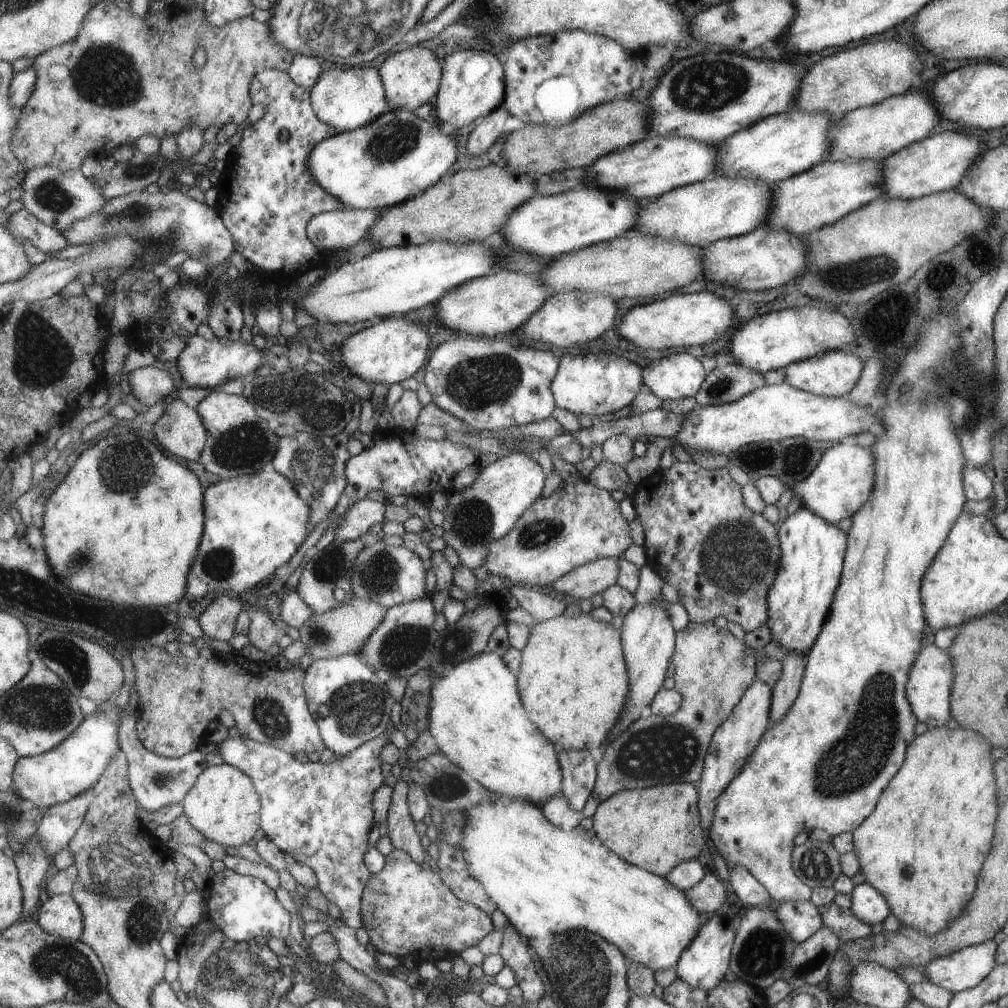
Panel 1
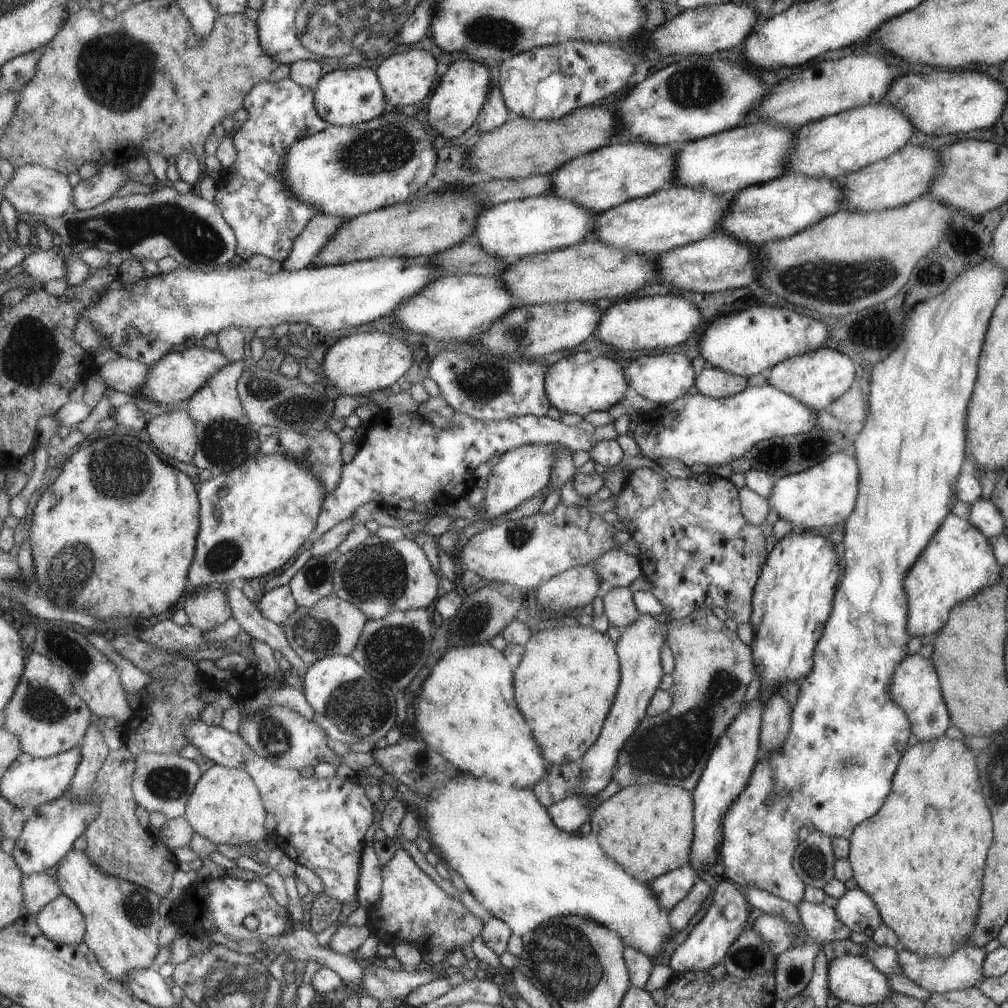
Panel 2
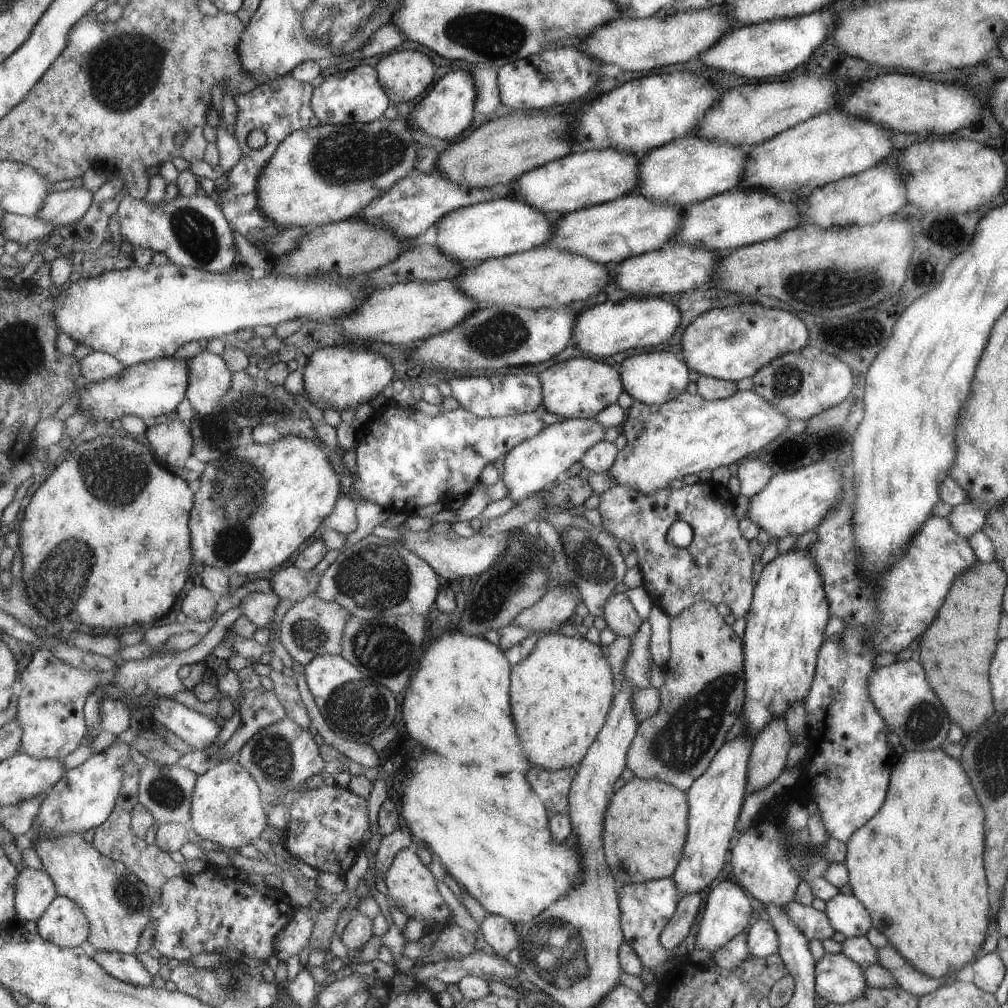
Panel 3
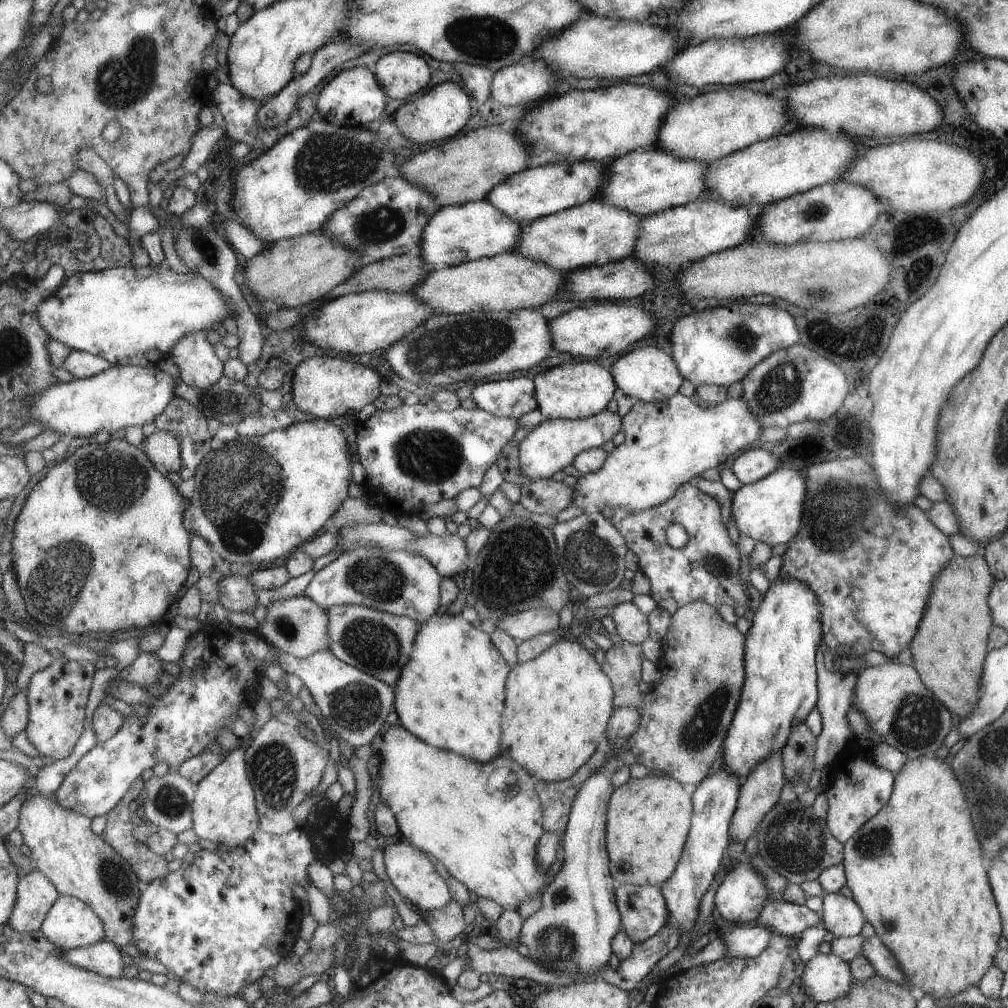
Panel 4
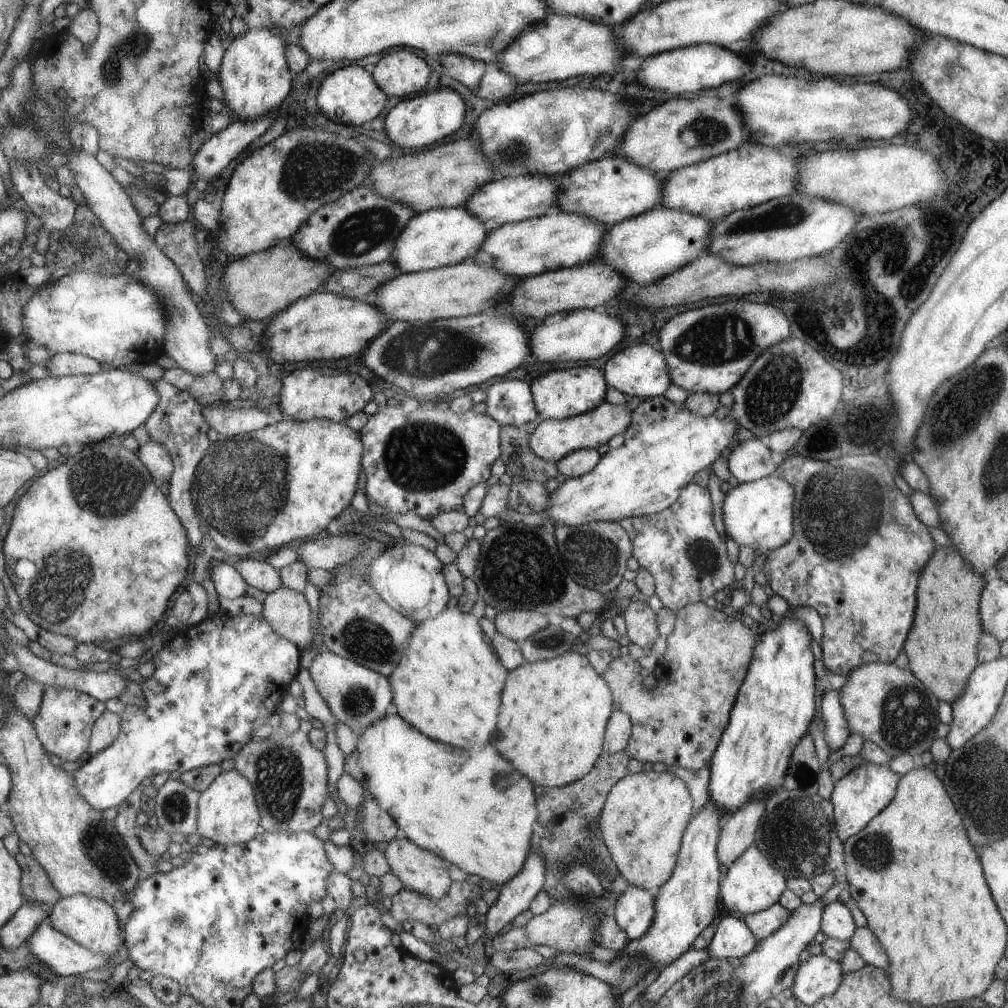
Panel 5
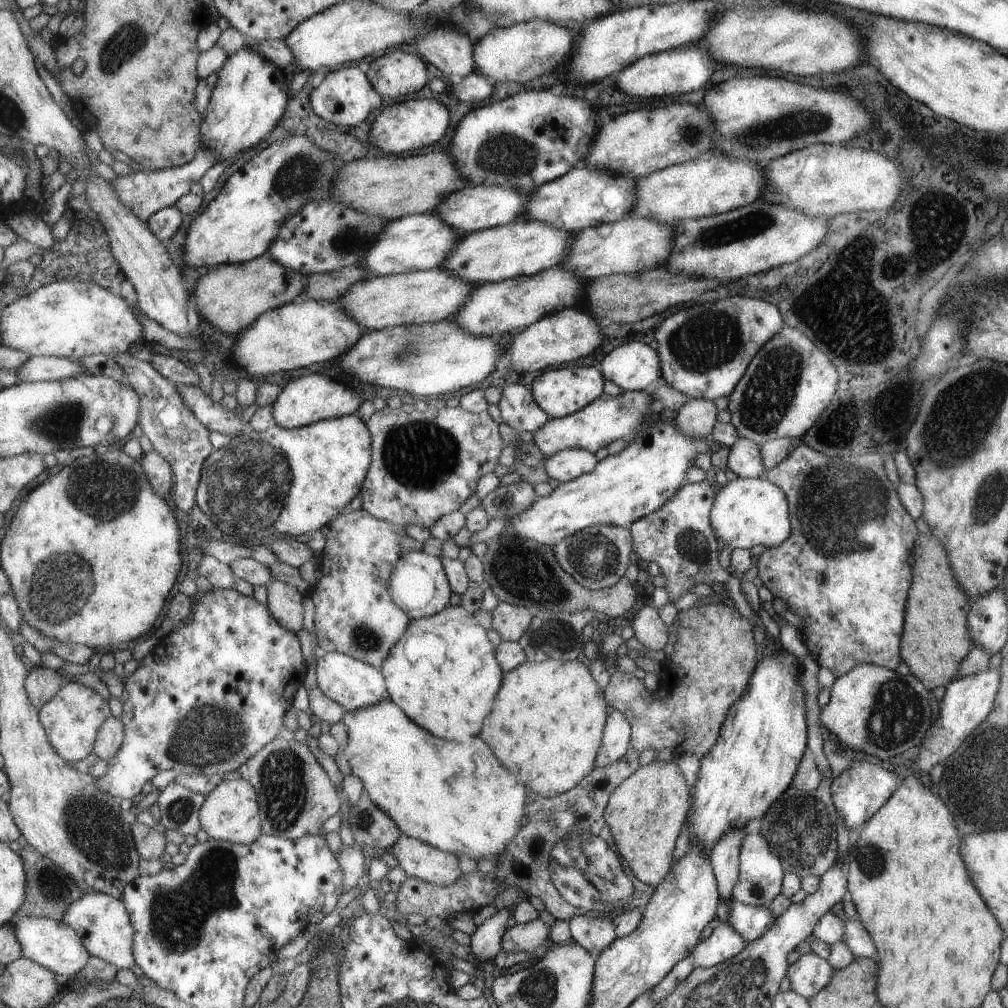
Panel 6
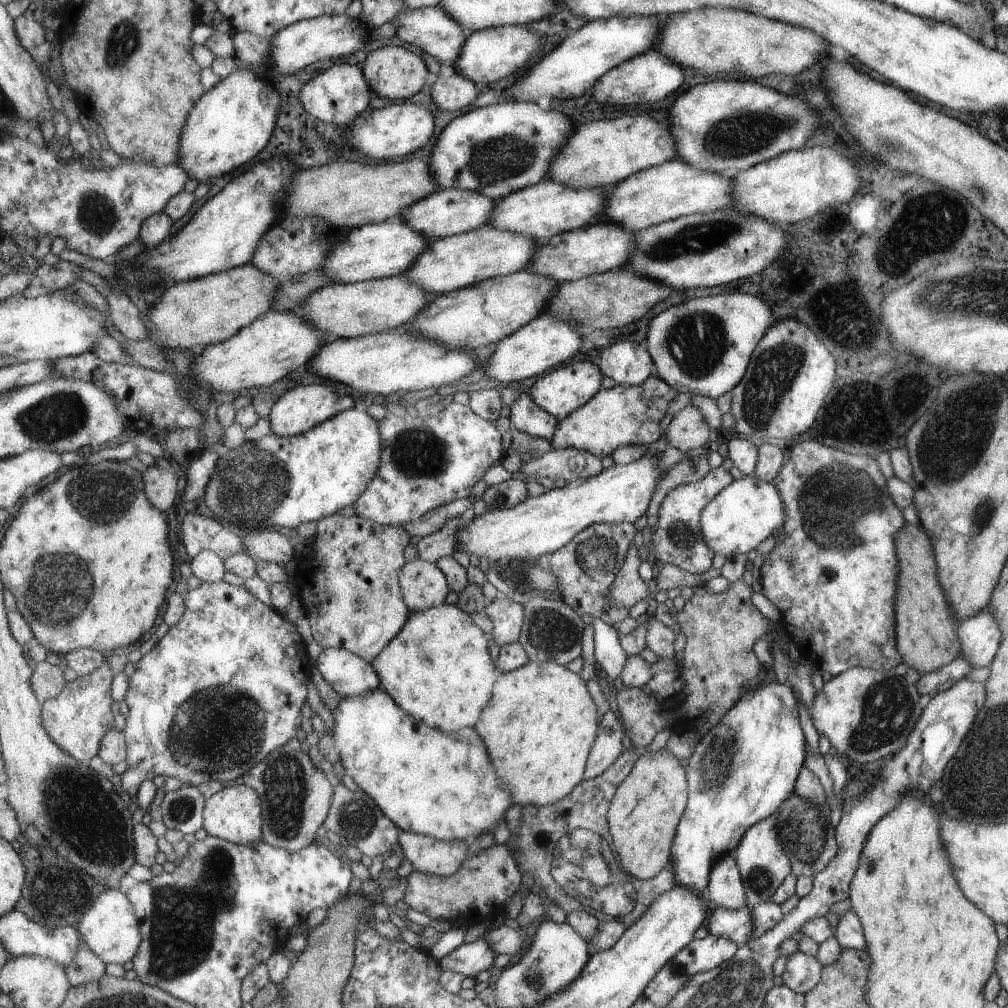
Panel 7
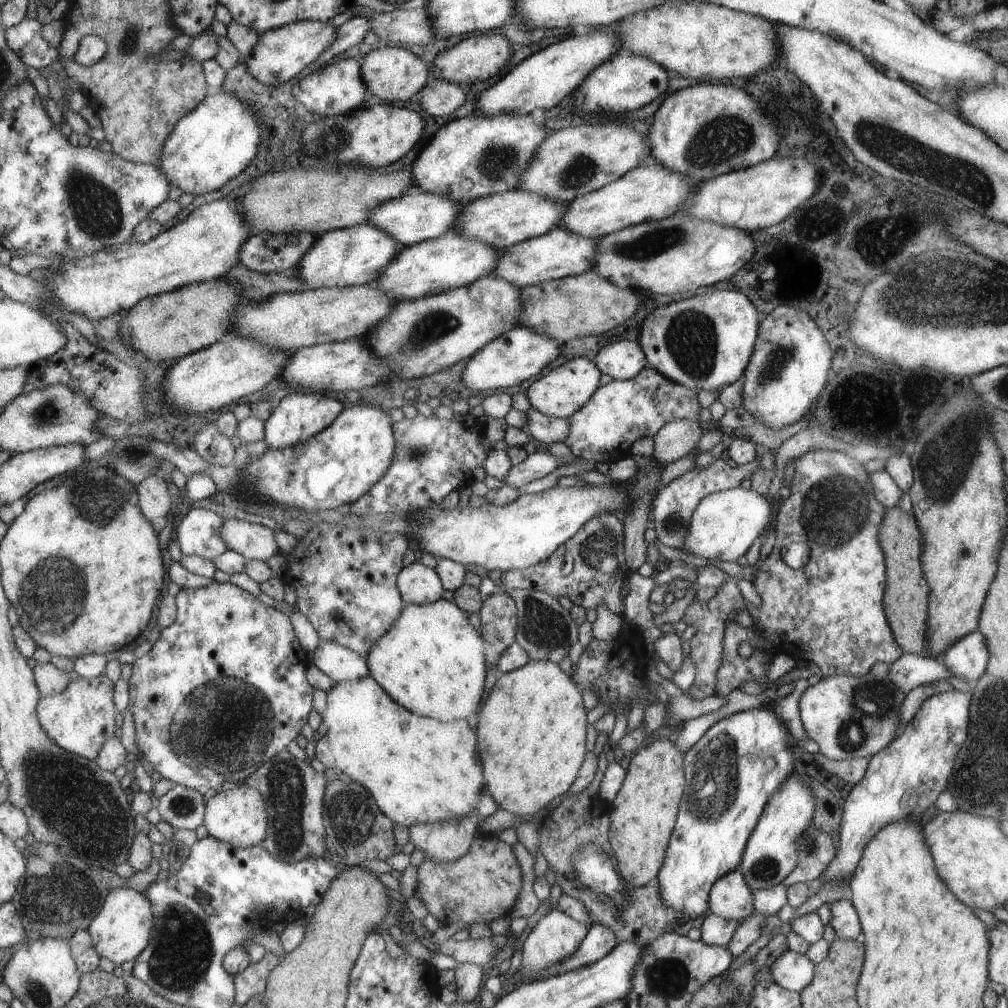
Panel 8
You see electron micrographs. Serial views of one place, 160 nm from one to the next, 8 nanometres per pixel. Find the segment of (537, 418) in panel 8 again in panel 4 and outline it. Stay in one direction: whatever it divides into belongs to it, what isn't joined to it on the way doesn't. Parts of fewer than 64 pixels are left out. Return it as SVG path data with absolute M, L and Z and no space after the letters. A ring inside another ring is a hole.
M527 377L483 383L471 390L471 398L487 412L517 420L539 406L536 382Z

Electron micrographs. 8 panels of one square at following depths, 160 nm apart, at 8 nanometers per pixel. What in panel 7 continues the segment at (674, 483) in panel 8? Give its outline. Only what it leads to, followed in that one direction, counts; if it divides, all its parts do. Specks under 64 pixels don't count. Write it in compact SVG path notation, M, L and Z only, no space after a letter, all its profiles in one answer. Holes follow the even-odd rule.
M722 465L710 469L701 479L692 483L676 486L660 500L657 510L657 522L651 528L652 537L647 547L652 547L658 564L671 563L685 572L699 576L709 568L713 552L706 547L702 539L701 510L714 496L732 483L733 478Z

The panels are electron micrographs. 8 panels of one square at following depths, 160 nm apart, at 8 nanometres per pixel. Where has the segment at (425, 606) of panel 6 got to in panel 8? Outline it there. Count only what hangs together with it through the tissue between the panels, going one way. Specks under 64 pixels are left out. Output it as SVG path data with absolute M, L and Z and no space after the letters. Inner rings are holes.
M420 560L402 570L398 576L398 587L406 605L433 604L446 589L436 569L425 566Z

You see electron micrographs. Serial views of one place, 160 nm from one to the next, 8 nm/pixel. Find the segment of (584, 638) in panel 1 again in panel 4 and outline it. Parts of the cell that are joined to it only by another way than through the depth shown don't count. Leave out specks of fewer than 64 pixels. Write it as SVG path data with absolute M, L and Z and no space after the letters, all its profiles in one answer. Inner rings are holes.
M564 633L564 637L558 643L550 646L543 654L540 654L537 658L533 660L515 665L512 667L511 680L507 684L507 706L505 706L505 732L503 732L503 754L511 756L515 762L523 764L525 768L531 774L541 780L546 780L549 782L553 781L564 781L565 779L571 778L587 761L590 760L591 755L597 750L597 746L602 740L603 732L606 732L605 728L609 725L607 720L610 720L611 710L611 698L614 698L614 692L611 692L611 681L606 676L606 673L601 672L602 666L599 666L593 656L591 656L591 651L583 647L579 640L573 639Z

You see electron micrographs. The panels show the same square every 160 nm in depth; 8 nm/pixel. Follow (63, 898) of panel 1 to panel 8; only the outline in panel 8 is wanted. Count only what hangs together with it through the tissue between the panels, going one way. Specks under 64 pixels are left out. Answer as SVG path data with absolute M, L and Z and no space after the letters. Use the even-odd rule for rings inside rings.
M115 888L105 900L99 916L89 924L91 934L98 954L115 962L118 966L127 961L135 961L137 956L151 943L151 932L155 926L153 904L147 900L144 893L135 892L133 888Z

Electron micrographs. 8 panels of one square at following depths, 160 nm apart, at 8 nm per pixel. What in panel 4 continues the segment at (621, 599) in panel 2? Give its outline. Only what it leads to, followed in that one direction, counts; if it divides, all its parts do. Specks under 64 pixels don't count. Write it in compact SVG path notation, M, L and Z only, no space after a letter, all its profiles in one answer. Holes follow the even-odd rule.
M633 601L616 604L611 616L621 640L641 645L648 638L648 615L641 612Z

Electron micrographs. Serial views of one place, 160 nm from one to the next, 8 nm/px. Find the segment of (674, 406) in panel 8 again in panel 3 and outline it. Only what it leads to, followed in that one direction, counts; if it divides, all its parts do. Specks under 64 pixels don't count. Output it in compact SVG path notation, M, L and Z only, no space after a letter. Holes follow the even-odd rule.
M563 419L518 444L505 456L504 474L500 476L509 487L509 498L521 503L525 498L545 490L551 483L561 480L575 462L581 461L587 451L602 440L605 431L595 419Z

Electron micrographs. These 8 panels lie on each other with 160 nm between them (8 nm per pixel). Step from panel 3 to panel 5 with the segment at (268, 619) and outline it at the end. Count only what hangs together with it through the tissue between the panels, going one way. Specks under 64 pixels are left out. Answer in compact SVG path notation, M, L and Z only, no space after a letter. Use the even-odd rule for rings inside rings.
M226 561L212 563L210 576L219 599L236 599L247 592L248 582L233 565L227 564Z

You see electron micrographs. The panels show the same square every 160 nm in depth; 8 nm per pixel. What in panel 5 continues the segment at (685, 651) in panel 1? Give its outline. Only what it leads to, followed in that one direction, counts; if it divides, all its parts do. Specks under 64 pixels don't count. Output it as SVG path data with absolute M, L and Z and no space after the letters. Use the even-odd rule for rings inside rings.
M702 601L687 603L674 613L674 619L673 630L668 635L671 636L669 642L673 660L677 662L677 678L673 670L669 686L655 686L648 690L641 685L640 666L634 655L636 651L612 658L603 673L603 680L611 687L615 710L628 714L631 719L632 731L624 748L630 759L638 760L646 766L662 762L668 768L681 766L684 769L697 770L708 766L711 755L718 746L719 736L722 736L730 720L735 694L738 694L737 688L741 688L741 680L748 671L756 638L753 638L749 628L743 626L739 619L729 618L729 614L706 606Z

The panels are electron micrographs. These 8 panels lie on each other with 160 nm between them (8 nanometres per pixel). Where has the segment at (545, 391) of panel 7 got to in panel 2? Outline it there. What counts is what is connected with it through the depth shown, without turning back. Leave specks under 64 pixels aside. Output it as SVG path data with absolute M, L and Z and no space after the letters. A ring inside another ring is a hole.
M576 352L571 356L560 358L548 367L546 389L552 406L563 413L585 416L591 411L607 411L610 406L621 400L629 386L626 375L621 368L610 360L593 356L592 352Z

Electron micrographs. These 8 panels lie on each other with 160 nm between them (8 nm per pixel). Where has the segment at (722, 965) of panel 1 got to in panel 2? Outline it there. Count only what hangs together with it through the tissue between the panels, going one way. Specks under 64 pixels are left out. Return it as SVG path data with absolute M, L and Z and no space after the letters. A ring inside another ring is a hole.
M718 878L717 886L711 895L711 904L703 917L693 926L688 936L672 952L668 965L673 973L687 971L708 971L709 968L721 962L733 940L743 931L747 920L747 902L735 890L732 880Z

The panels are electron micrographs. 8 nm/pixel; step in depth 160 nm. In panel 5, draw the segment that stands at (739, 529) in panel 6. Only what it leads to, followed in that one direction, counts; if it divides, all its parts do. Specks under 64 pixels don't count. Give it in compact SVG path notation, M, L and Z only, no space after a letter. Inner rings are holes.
M774 474L746 483L737 483L737 486L724 494L721 507L724 530L728 538L731 538L739 547L749 547L757 553L782 547L793 535L793 501L794 492L790 484Z

